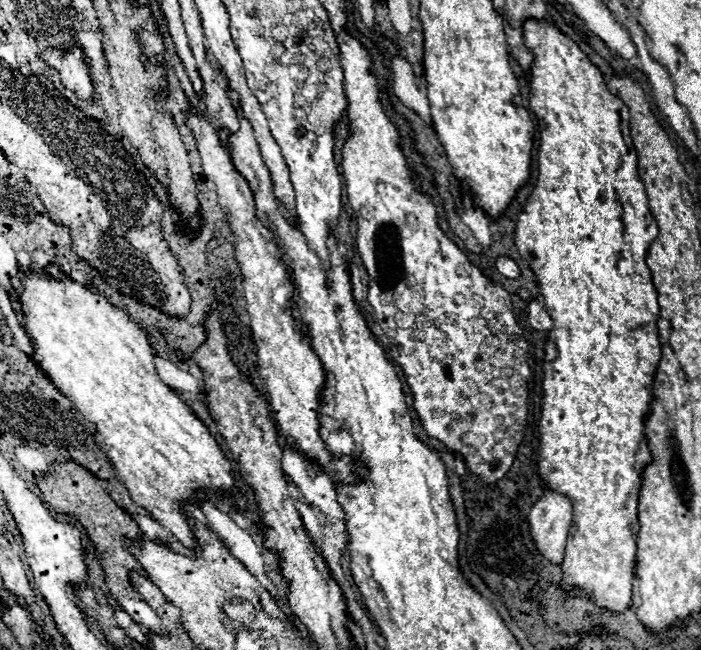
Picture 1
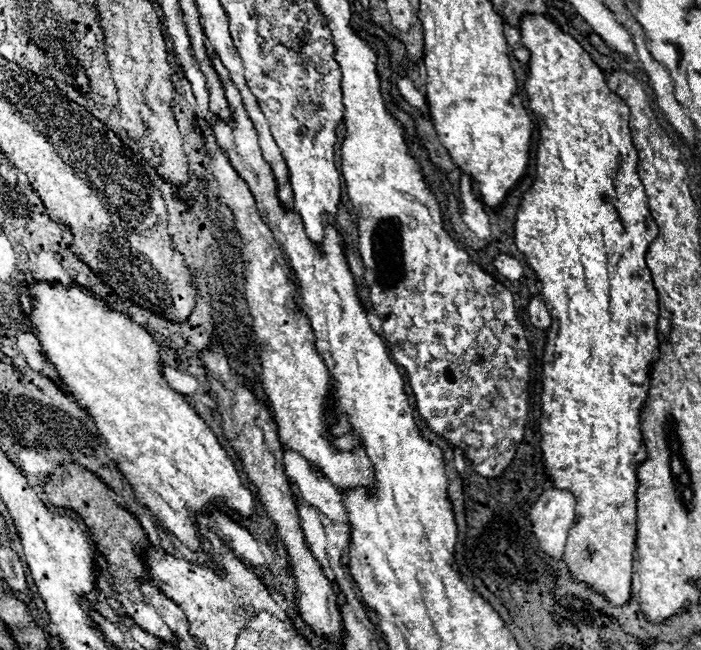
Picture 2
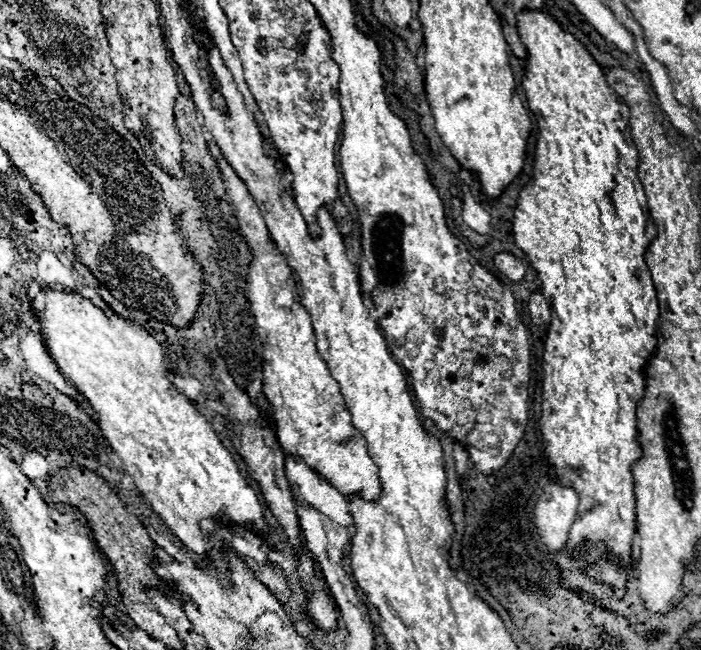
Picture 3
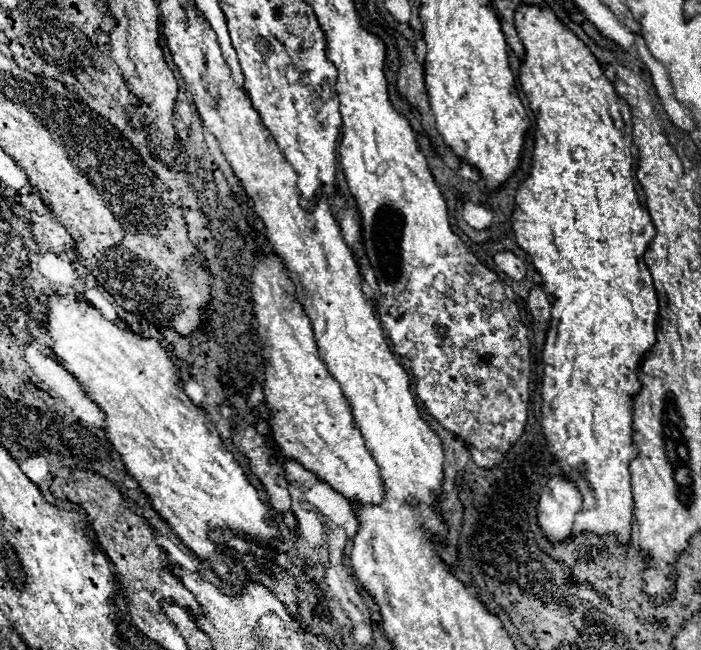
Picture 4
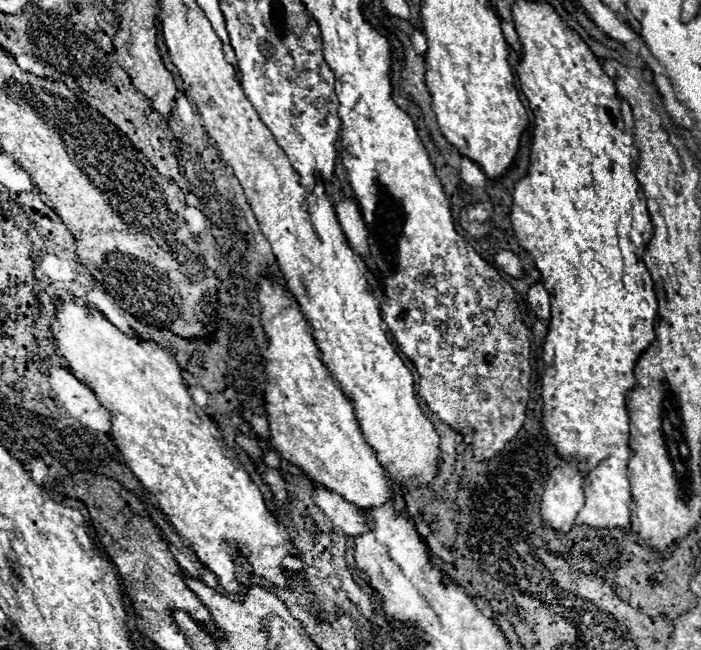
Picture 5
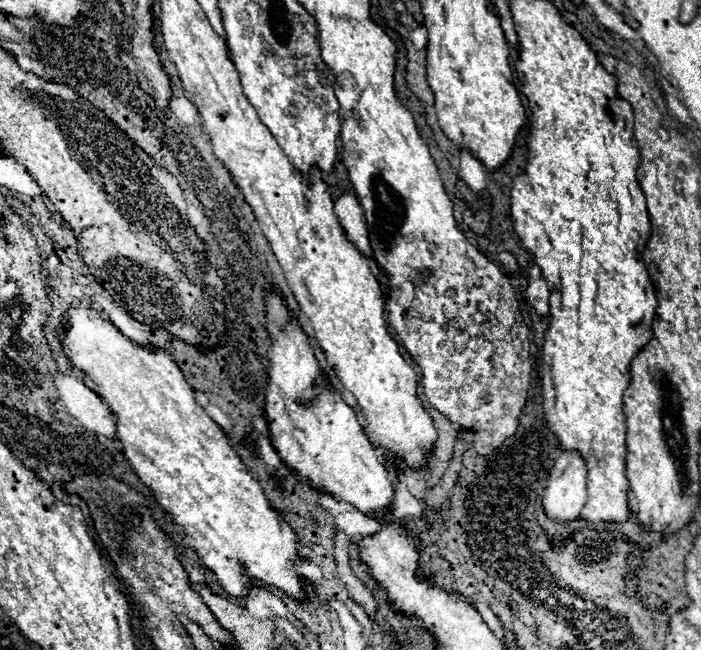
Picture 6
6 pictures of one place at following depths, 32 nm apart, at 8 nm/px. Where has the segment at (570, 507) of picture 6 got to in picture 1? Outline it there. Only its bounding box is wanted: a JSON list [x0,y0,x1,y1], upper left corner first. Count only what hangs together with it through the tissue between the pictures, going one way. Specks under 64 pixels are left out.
[528,490,572,564]

